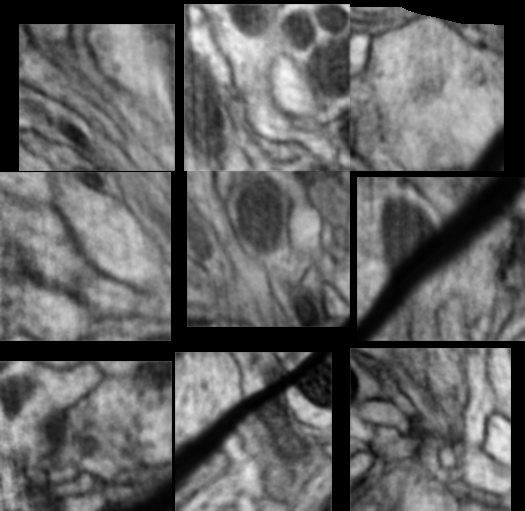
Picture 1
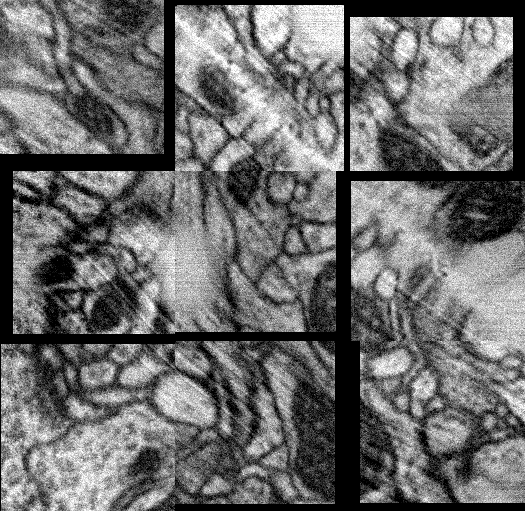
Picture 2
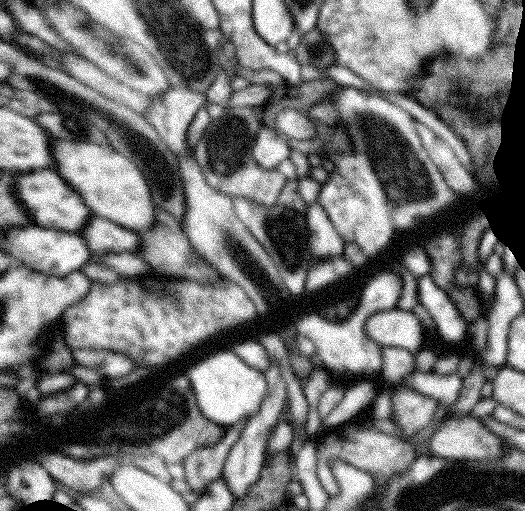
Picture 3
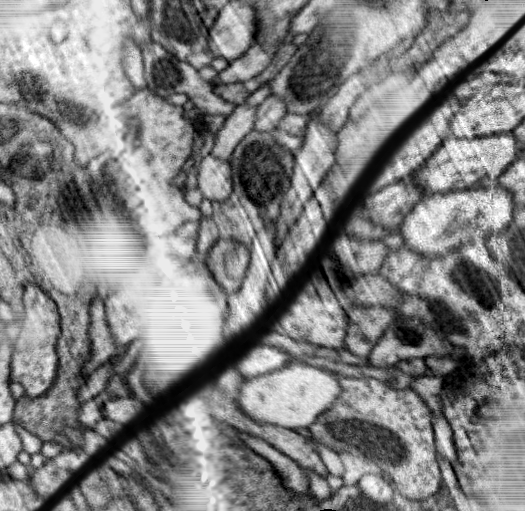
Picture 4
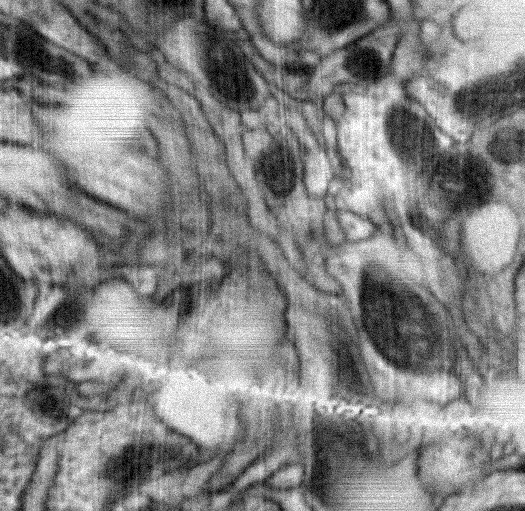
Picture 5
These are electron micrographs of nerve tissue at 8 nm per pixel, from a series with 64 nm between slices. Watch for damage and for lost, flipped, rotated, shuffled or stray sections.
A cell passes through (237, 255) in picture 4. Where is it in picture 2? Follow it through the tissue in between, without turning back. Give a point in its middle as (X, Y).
(271, 286)

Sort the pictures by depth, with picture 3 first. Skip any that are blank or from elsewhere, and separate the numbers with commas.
3, 1, 4, 5, 2

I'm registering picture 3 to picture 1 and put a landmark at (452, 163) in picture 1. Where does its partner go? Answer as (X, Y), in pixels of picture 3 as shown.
(446, 70)

